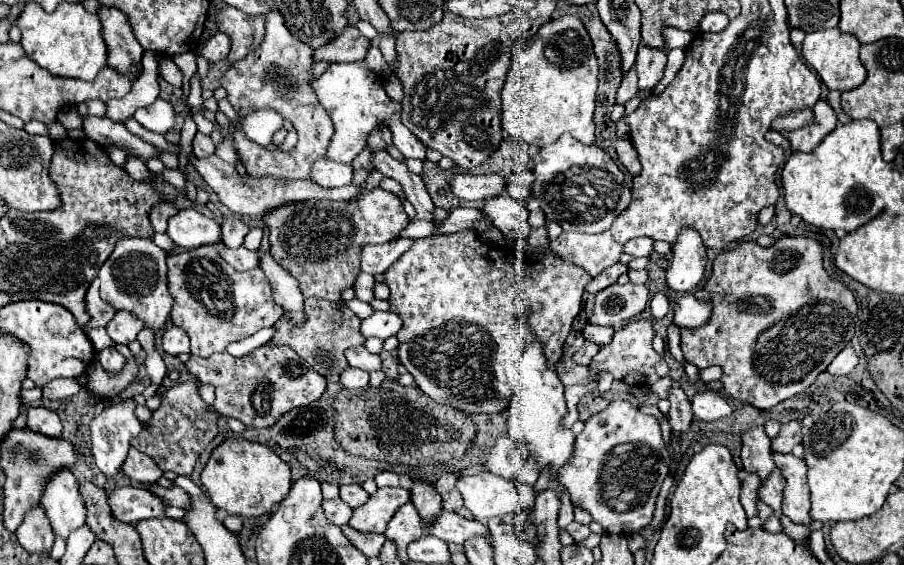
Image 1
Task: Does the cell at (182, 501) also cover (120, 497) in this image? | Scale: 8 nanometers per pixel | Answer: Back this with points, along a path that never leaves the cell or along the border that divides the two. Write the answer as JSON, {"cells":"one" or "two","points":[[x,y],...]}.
{"cells":"two","points":[[149,486],[151,492],[154,492],[155,494],[157,494],[157,496],[160,496],[163,499],[164,505],[166,505],[167,508]]}

